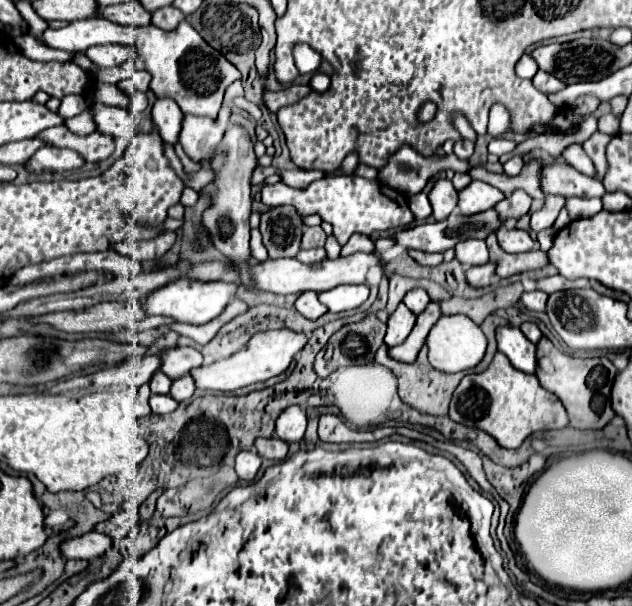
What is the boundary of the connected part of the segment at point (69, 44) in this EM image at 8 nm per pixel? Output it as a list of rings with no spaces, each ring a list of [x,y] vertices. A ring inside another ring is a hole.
[[[88,18],[88,20],[70,22],[66,28],[60,30],[46,28],[40,40],[50,48],[58,48],[66,52],[76,52],[76,50],[86,52],[86,48],[96,44],[124,44],[136,48],[136,58],[134,58],[136,70],[150,72],[152,76],[150,90],[158,98],[176,100],[176,104],[184,114],[214,118],[222,106],[224,90],[234,80],[240,80],[240,72],[220,52],[212,50],[212,46],[208,46],[186,20],[182,20],[174,30],[166,32],[152,24],[120,26],[120,24],[110,24],[108,20]]]

